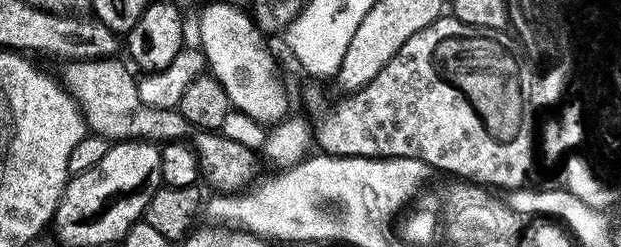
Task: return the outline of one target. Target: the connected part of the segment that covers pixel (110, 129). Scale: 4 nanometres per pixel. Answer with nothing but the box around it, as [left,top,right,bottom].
[59,57,191,143]

